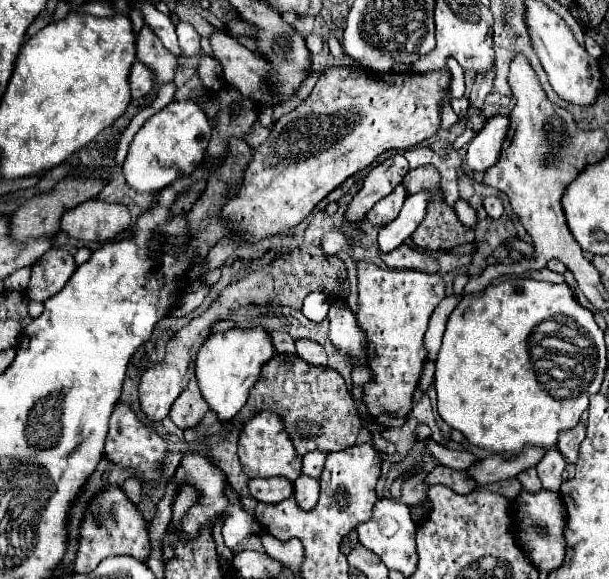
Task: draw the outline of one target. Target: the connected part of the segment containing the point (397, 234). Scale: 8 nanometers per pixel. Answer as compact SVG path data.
M419 191L415 195L409 195L403 203L403 209L395 221L385 225L378 234L378 245L381 253L389 253L395 247L399 247L411 233L419 227L419 223L425 219L427 213L427 201L431 201L429 191Z

